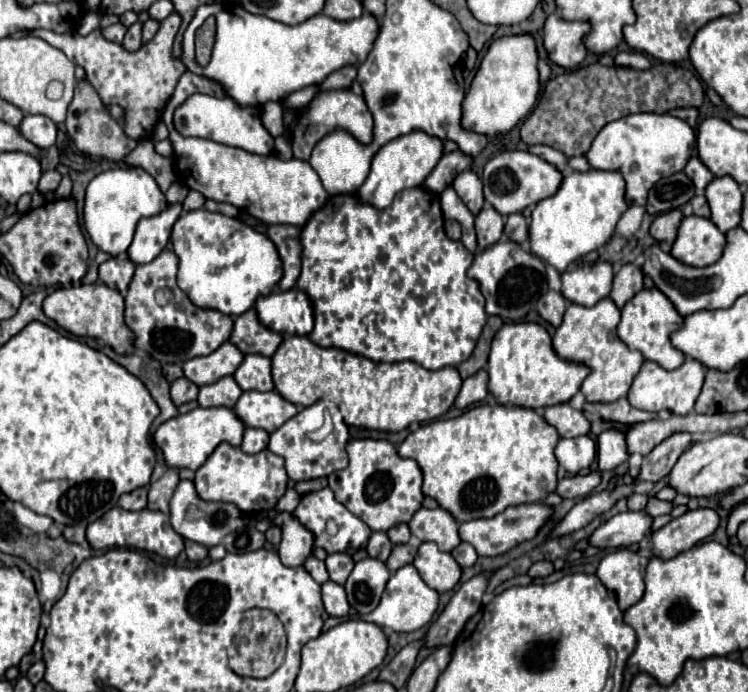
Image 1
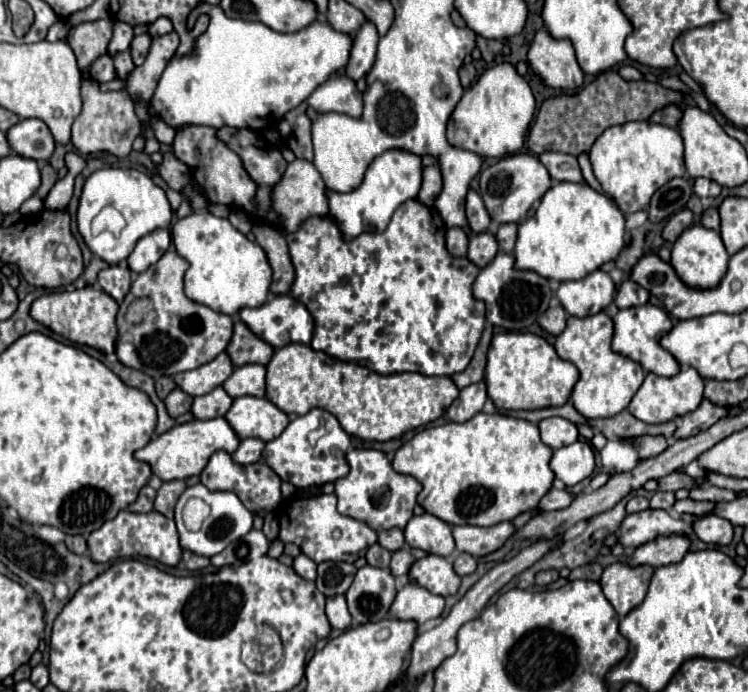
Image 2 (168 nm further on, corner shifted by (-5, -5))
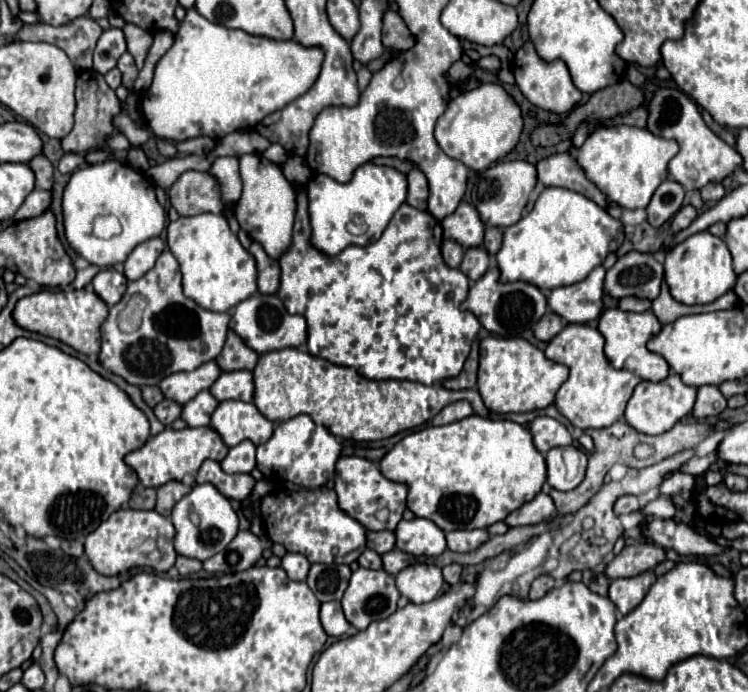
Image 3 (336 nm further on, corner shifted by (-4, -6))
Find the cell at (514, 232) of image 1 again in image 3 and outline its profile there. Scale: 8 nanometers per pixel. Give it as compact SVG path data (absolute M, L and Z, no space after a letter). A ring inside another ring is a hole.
M488 227L488 229L486 229L486 237L484 237L484 247L488 249L488 255L490 255L490 259L494 261L494 259L496 259L496 253L498 253L500 247L502 247L502 229Z

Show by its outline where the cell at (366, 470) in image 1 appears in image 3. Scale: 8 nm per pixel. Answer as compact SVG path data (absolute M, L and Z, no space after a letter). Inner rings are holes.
M340 457L336 463L336 477L334 477L334 491L338 495L338 505L344 513L360 521L368 531L380 531L380 529L390 529L394 531L396 525L402 519L402 513L406 509L406 495L408 495L408 485L404 483L394 483L386 479L380 471L380 467L368 459L362 457ZM388 507L390 517L386 523L376 519L376 511Z

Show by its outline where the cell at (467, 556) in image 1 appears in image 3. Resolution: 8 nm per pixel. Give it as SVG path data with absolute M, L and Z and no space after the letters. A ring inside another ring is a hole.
M458 563L446 565L446 567L442 569L442 573L444 573L444 581L446 581L448 585L456 585L456 583L460 583L460 579L462 579L462 567L460 567Z

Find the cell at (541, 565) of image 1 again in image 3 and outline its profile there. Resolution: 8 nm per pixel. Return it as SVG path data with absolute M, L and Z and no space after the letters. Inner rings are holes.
M540 575L538 579L534 579L532 587L530 587L530 599L540 599L544 593L548 593L548 589L552 589L556 585L556 581L550 575Z

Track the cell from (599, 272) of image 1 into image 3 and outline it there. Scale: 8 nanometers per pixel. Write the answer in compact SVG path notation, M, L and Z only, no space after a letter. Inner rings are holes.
M596 267L584 281L552 289L550 309L568 323L596 321L604 309L604 273L604 267Z

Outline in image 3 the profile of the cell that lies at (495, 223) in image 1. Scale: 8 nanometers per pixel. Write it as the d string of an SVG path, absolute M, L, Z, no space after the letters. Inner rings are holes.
M480 245L480 247L470 247L470 249L466 249L464 261L460 263L460 269L462 269L472 281L476 281L476 279L480 279L480 277L486 273L488 265L490 265L488 251Z

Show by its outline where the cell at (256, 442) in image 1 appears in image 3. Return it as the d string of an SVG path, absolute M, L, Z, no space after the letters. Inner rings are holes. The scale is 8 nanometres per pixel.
M242 441L240 445L230 447L220 465L226 473L250 473L256 467L256 445L252 441Z

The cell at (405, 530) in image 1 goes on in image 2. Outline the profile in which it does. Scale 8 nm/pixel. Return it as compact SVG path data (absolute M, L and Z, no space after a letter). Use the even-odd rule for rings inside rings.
M391 528L385 532L377 532L377 534L379 534L377 542L389 552L395 552L405 546L405 536L403 536L403 530L399 530L399 528Z

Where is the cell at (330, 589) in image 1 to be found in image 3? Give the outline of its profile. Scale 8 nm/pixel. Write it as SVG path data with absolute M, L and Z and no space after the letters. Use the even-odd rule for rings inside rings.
M328 601L322 605L320 609L320 621L322 621L322 627L328 635L334 635L334 637L340 637L346 633L348 629L348 621L344 617L344 611L342 611L342 605L340 601Z

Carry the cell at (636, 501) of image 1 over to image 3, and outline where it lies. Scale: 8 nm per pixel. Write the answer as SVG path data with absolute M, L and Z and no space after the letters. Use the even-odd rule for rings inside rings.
M624 495L624 497L620 497L620 499L616 501L616 505L614 505L616 515L630 515L630 513L636 513L636 511L640 511L640 509L642 509L642 507L640 507L640 501L638 501L636 495Z

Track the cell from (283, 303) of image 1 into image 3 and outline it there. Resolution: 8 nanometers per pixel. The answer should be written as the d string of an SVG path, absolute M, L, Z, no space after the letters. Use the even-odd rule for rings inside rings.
M256 293L244 301L240 301L232 309L230 329L242 337L242 341L254 349L258 355L268 351L278 351L284 347L300 347L308 339L308 325L302 315L290 315L284 309L284 303L278 295L262 295Z

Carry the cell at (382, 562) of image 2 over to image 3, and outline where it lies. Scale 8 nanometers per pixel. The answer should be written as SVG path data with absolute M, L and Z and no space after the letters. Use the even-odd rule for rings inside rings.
M366 549L366 551L360 555L358 563L360 563L360 567L366 567L366 569L380 569L380 567L382 567L382 557L380 557L376 551Z

